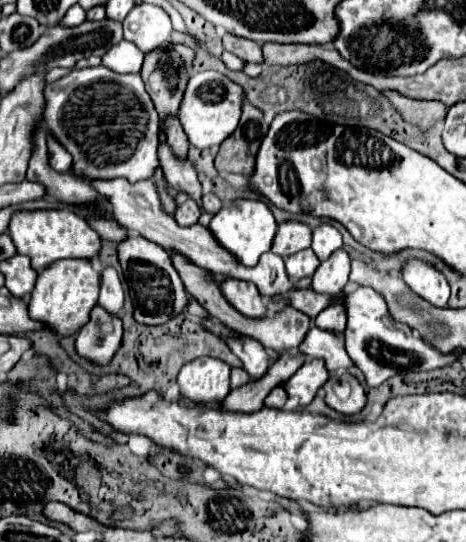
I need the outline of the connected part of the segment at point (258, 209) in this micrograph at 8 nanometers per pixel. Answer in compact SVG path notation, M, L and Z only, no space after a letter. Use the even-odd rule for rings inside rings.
M243 198L243 200L235 200L233 206L223 206L217 212L217 216L213 216L209 228L211 228L213 236L221 242L223 248L233 252L245 266L253 266L253 264L257 264L257 260L263 252L269 252L275 230L277 230L277 222L273 218L271 208L263 200Z

